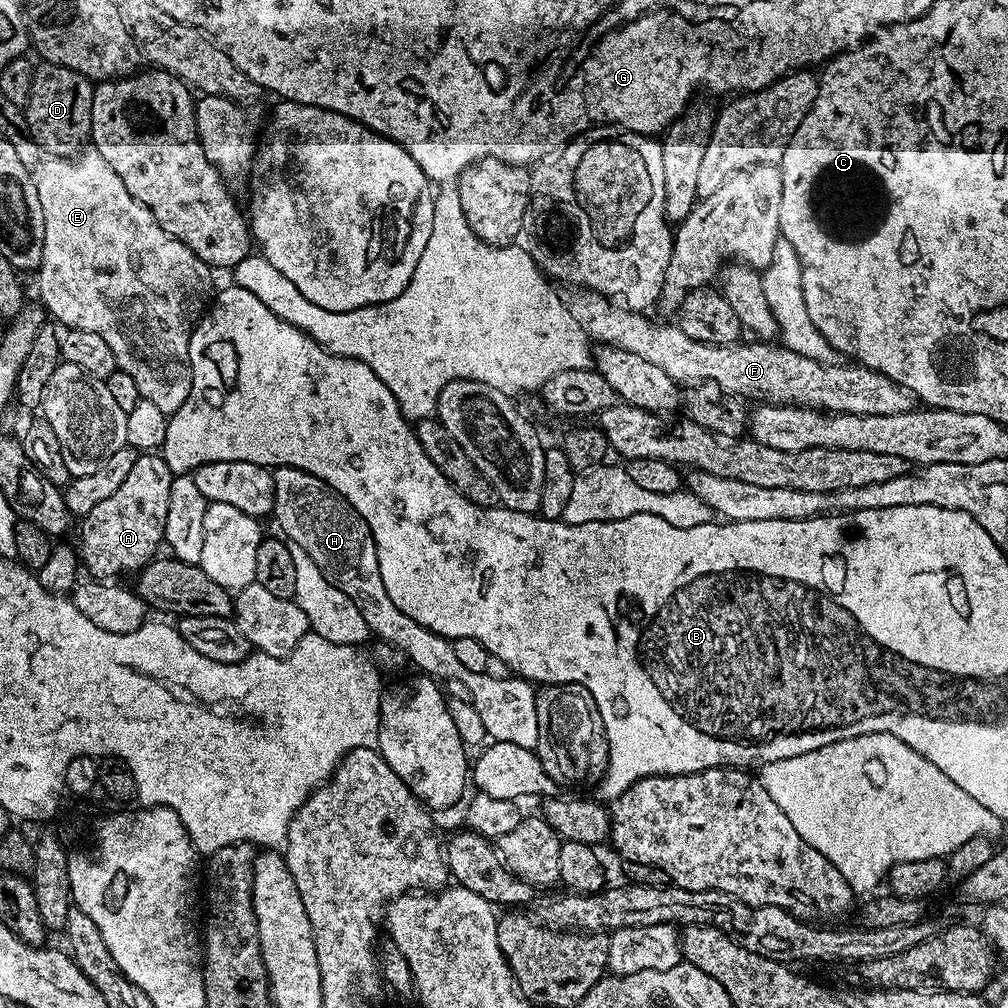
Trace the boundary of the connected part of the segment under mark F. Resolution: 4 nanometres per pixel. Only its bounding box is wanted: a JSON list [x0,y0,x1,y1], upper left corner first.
[566,286,918,414]

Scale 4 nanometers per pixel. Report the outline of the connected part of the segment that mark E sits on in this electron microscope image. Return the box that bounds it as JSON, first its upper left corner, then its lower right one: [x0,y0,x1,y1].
[34,149,213,414]

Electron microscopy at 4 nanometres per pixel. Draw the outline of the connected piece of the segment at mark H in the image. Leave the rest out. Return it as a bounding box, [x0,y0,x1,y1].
[272,468,540,749]

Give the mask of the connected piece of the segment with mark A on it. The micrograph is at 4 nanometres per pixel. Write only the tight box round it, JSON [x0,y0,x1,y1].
[78,454,173,582]

